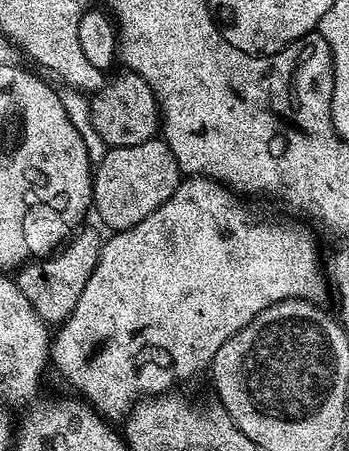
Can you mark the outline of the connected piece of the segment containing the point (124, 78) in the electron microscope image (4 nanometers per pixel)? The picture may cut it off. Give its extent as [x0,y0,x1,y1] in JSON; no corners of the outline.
[89,68,160,148]

